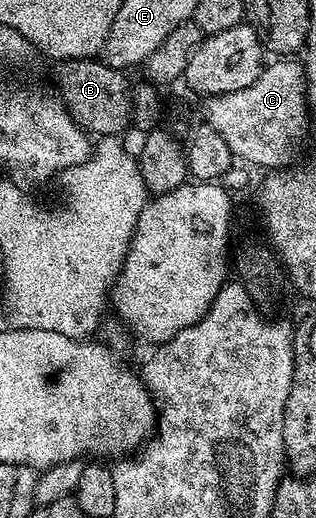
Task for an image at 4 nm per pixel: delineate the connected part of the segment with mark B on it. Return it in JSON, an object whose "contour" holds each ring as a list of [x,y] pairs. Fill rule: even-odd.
{"contour":[[[96,57],[66,59],[55,64],[58,94],[68,106],[70,117],[85,131],[96,137],[116,137],[129,129],[133,118],[132,96],[128,89],[128,75],[116,71]]]}

